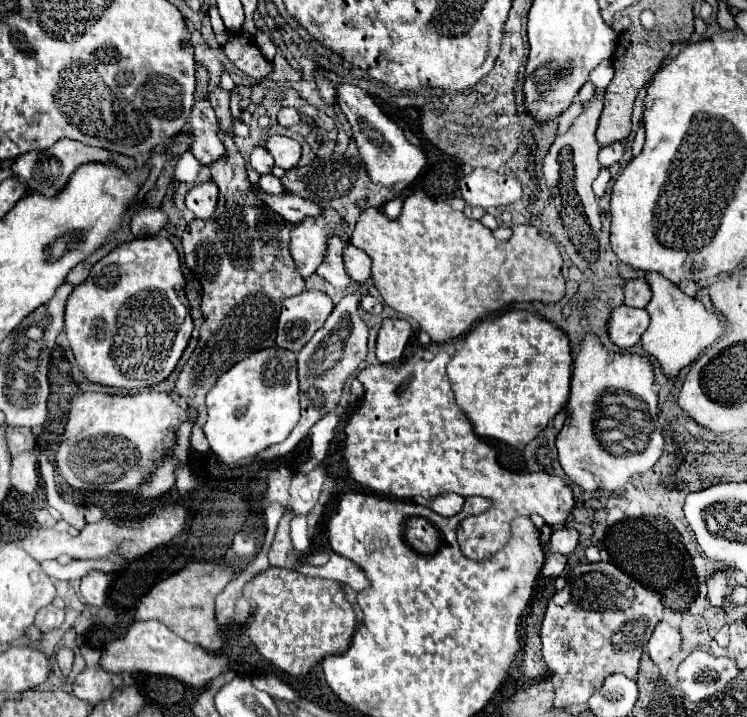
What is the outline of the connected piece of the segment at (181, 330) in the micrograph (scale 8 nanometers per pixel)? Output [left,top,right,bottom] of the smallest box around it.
[66,237,194,389]

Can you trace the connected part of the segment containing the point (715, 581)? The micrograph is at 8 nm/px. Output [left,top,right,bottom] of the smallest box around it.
[706,571,728,607]

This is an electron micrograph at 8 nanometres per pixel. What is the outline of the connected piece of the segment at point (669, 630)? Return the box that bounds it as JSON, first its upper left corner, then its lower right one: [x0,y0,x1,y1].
[648,621,682,661]

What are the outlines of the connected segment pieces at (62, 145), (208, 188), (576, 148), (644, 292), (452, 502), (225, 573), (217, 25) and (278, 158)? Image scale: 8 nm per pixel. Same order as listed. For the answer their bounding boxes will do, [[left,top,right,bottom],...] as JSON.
[[10,139,136,197],[186,183,218,219],[543,95,604,233],[624,279,652,307],[416,493,464,517],[136,563,236,653],[208,7,228,45],[266,135,302,169]]

